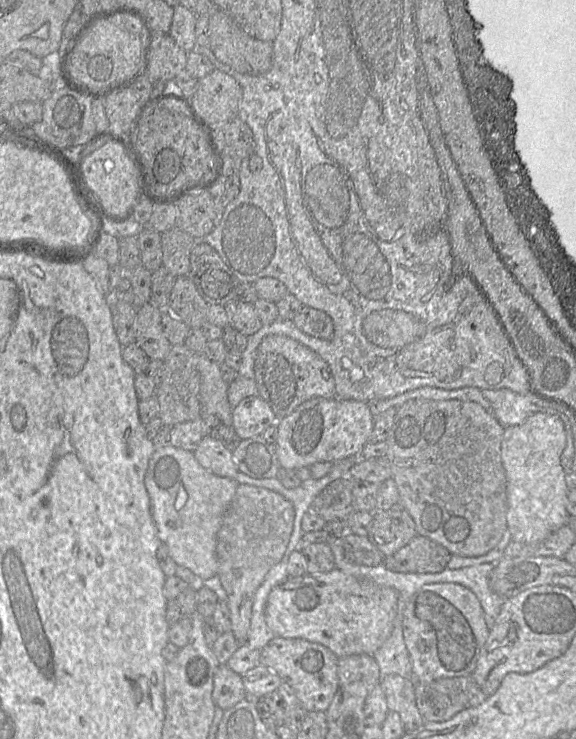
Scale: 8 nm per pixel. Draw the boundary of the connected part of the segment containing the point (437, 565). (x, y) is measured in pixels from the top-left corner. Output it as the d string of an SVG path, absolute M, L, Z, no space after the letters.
M416 535L394 554L384 557L382 564L398 573L440 573L447 568L450 553L440 544Z

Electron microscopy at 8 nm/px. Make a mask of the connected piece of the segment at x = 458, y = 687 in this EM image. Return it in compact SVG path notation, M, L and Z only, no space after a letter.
M473 675L441 678L428 683L415 683L416 706L424 721L444 722L454 715L485 702L488 696Z

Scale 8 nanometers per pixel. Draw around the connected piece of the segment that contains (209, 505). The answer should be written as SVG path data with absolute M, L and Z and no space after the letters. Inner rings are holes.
M172 445L155 450L149 460L145 487L157 535L168 546L175 563L201 579L209 579L218 572L217 535L237 486L235 479L217 476L202 467L192 451Z

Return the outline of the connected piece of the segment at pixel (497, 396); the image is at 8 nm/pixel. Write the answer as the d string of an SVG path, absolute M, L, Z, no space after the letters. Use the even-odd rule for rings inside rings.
M509 389L481 390L484 398L490 403L492 416L504 428L519 425L524 420L540 411L556 414L556 406L536 405L530 401L530 392L526 395L517 394Z

